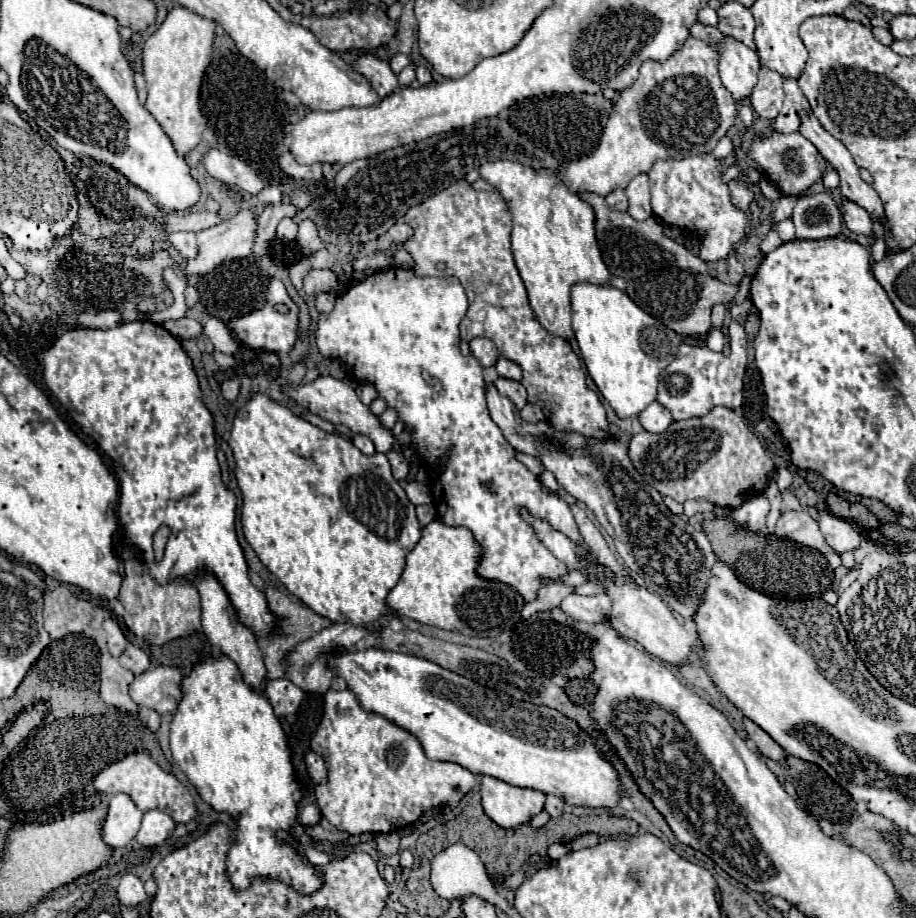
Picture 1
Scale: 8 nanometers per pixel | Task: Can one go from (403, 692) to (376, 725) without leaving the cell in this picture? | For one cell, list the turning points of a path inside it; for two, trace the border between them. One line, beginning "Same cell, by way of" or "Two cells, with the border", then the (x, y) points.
Two cells, with the border (353, 692), (364, 710), (385, 716), (389, 721), (394, 722), (400, 728), (404, 728), (404, 730), (408, 730), (417, 738)

